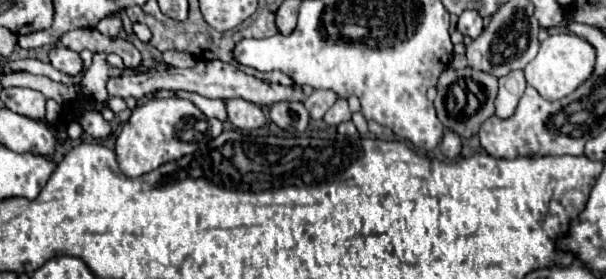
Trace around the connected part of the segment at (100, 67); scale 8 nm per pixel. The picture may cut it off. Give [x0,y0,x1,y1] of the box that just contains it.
[82,52,110,100]

